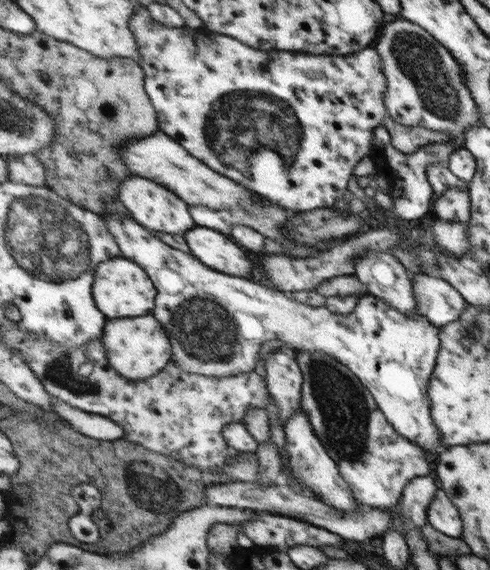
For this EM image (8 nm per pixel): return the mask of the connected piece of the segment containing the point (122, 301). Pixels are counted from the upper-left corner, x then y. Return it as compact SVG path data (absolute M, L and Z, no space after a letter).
M116 257L112 261L100 263L96 271L96 305L109 318L140 318L152 313L158 291L148 277L148 273L134 261Z

